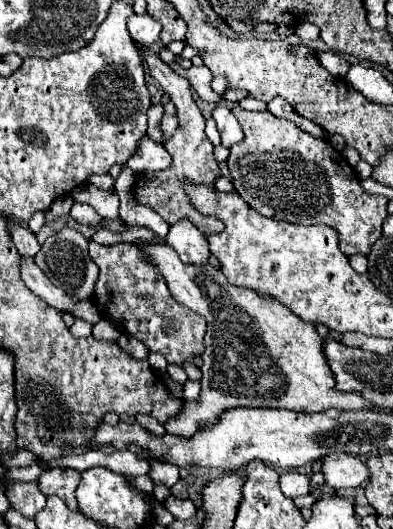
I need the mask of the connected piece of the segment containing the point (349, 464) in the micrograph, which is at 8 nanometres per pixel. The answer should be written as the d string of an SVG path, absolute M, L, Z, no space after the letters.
M346 452L324 456L322 458L322 474L324 474L326 484L334 490L358 488L370 478L366 464L358 456L346 454Z

